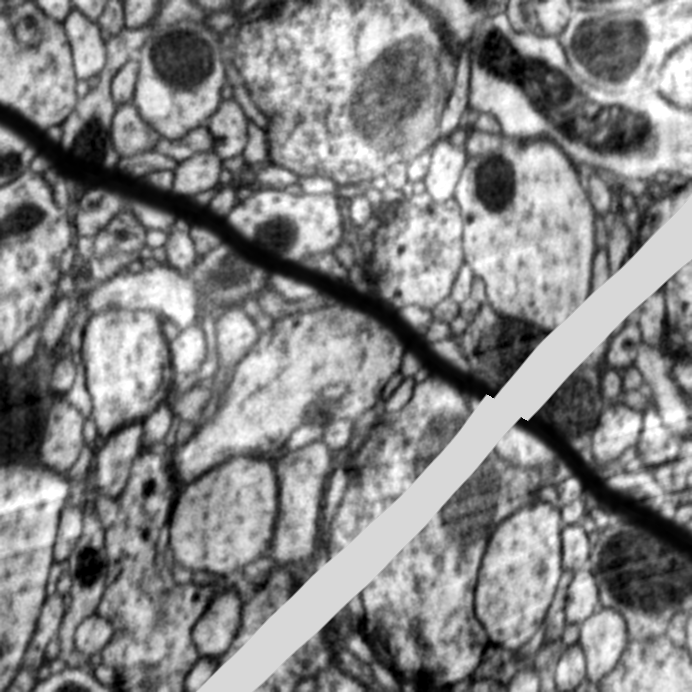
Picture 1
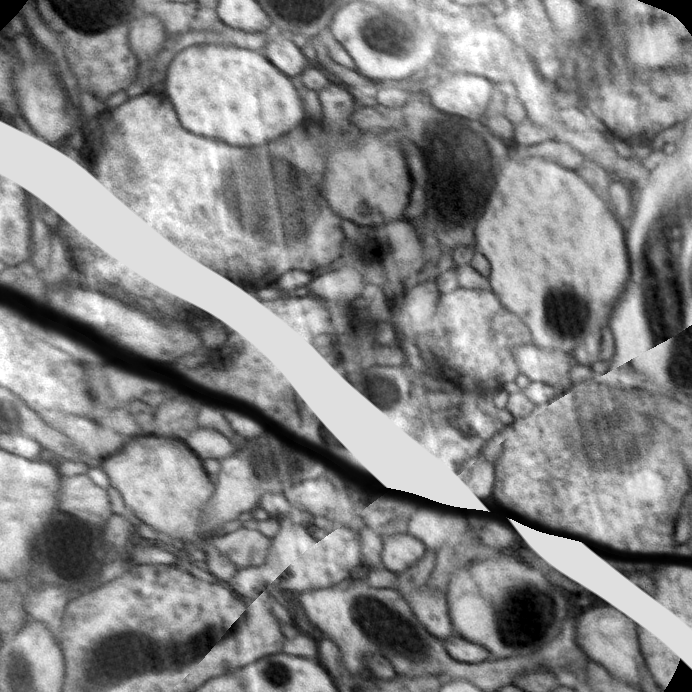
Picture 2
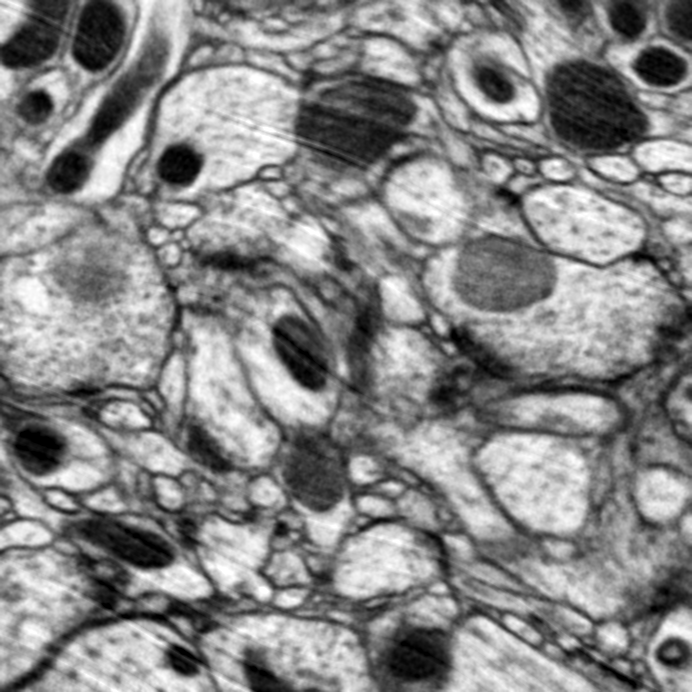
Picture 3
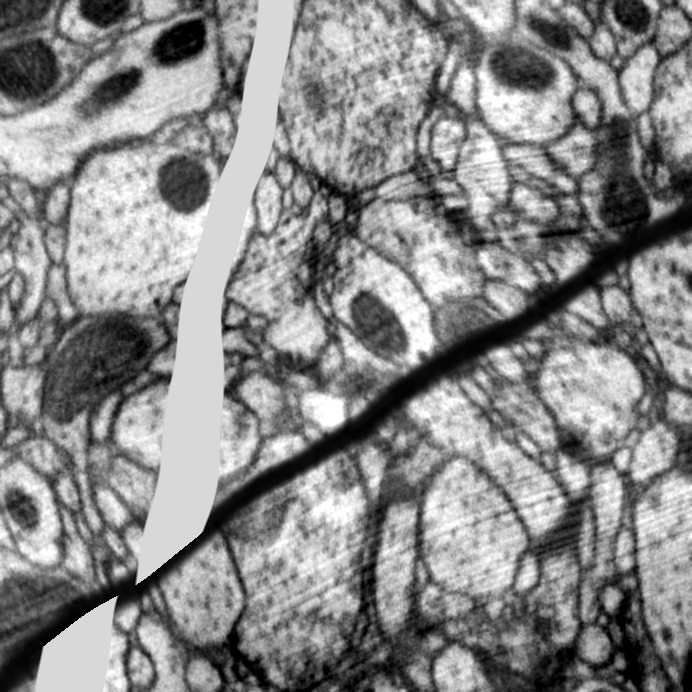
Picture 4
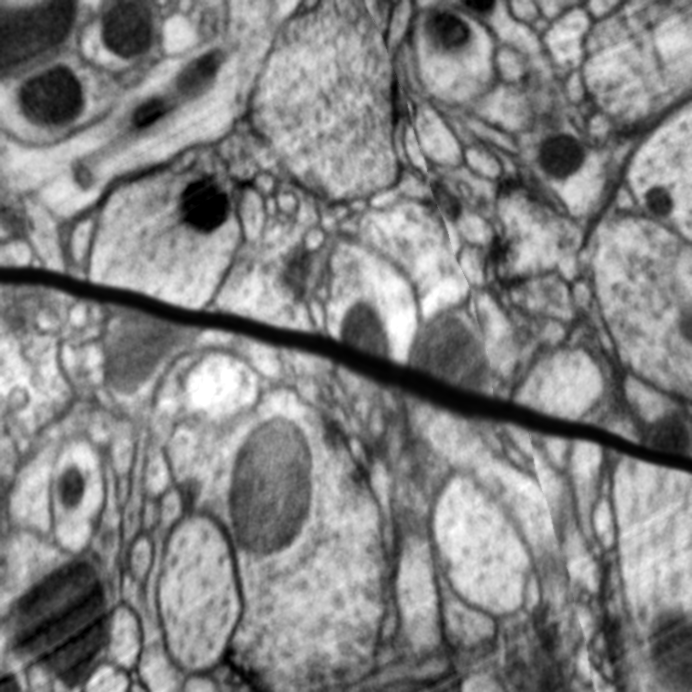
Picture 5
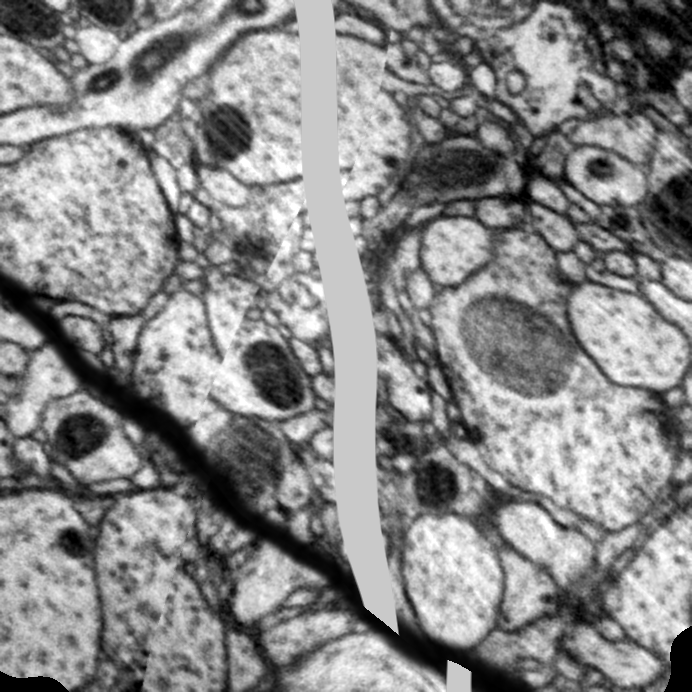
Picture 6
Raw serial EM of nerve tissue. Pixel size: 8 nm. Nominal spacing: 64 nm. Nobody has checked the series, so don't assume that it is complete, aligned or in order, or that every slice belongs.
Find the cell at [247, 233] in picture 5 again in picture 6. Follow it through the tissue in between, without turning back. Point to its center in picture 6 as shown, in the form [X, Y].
[221, 188]

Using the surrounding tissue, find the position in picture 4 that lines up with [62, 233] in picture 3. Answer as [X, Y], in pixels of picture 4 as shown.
[246, 47]

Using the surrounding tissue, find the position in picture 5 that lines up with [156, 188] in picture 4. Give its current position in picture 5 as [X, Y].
[174, 214]

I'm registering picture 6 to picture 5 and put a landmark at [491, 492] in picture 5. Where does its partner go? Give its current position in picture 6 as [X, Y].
[408, 561]

